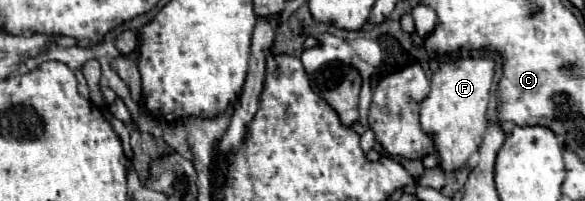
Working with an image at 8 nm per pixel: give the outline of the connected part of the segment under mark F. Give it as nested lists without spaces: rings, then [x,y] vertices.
[[[457,59],[443,63],[431,79],[431,91],[421,103],[421,129],[431,135],[437,155],[437,167],[445,173],[461,169],[469,155],[477,151],[487,129],[487,103],[493,81],[491,59]]]

